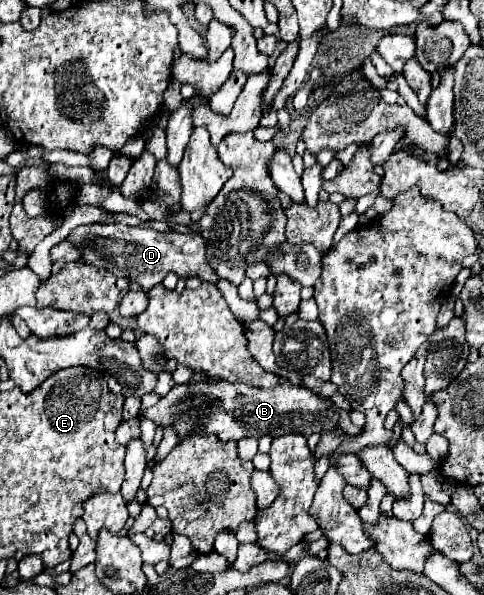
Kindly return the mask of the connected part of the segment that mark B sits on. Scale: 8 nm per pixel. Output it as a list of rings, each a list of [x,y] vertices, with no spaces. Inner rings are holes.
[[[185,382],[175,384],[167,396],[159,398],[159,404],[145,408],[139,412],[139,418],[153,420],[161,424],[163,430],[175,424],[179,442],[195,436],[195,434],[215,434],[219,442],[239,442],[241,438],[261,438],[261,436],[285,436],[285,434],[301,434],[309,438],[321,430],[329,430],[337,426],[335,412],[321,402],[313,392],[293,384],[279,384],[271,390],[259,390],[247,384],[231,384],[231,382]]]

